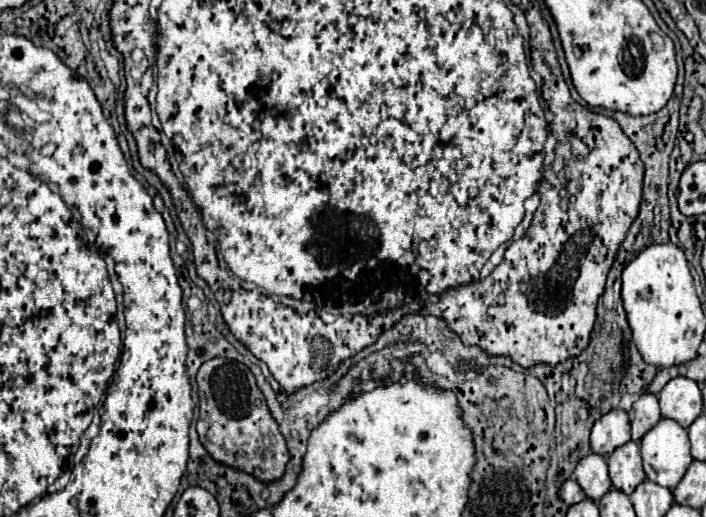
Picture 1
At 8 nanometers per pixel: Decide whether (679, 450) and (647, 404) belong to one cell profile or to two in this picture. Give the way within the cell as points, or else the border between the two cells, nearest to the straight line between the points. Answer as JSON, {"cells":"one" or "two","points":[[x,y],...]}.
{"cells":"two","points":[[640,443],[642,437],[645,436],[645,434],[649,432],[651,428],[655,428],[655,426],[657,426],[657,424],[662,419]]}

